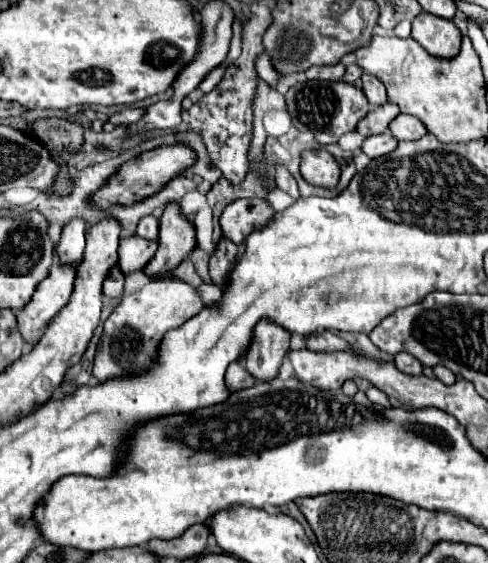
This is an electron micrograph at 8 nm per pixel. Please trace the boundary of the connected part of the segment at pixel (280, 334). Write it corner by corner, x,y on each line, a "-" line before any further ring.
260,319
254,327
254,339
250,341
246,355
246,369
258,381
270,381
278,375
282,359
290,345
290,333
270,319

